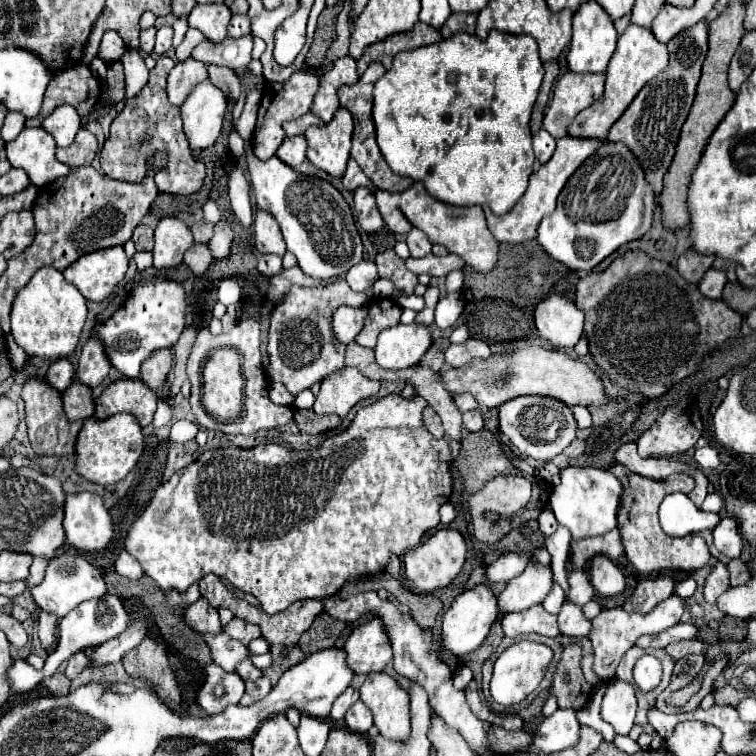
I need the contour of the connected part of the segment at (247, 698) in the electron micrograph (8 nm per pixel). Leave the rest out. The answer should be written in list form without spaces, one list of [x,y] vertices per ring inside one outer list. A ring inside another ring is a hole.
[[[259,678],[257,682],[247,682],[247,690],[245,690],[245,694],[243,694],[243,698],[241,698],[241,706],[251,706],[251,704],[255,704],[257,700],[261,700],[261,698],[265,698],[267,694],[269,694],[269,690],[271,690],[271,682],[269,682],[269,678]]]

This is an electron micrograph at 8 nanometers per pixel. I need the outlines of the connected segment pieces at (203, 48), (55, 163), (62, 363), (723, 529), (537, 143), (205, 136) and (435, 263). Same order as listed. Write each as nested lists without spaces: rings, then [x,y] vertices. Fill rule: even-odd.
[[[241,36],[237,40],[225,38],[223,42],[203,42],[193,52],[193,58],[241,72],[251,62],[251,50],[253,50],[253,36]]]
[[[23,128],[23,132],[5,146],[11,166],[23,168],[35,186],[45,186],[69,174],[71,166],[55,158],[55,148],[53,136],[43,128]]]
[[[67,358],[53,362],[45,374],[45,382],[55,390],[65,390],[65,386],[69,386],[71,378],[73,378],[73,366]]]
[[[725,516],[719,526],[713,528],[713,542],[717,546],[717,550],[727,556],[729,560],[735,560],[741,556],[743,552],[743,538],[739,532],[737,522],[731,516]]]
[[[541,128],[537,134],[533,134],[533,150],[535,150],[535,156],[537,156],[537,160],[539,160],[541,164],[549,162],[551,156],[553,156],[553,152],[555,152],[555,138],[549,136],[549,134]]]
[[[209,80],[201,82],[181,106],[185,136],[191,150],[203,150],[215,144],[221,134],[227,100]]]
[[[429,254],[427,258],[407,258],[405,266],[413,272],[413,274],[429,274],[433,278],[437,276],[447,276],[451,270],[459,270],[465,266],[465,262],[461,262],[461,258],[457,258],[455,254],[447,254],[445,258],[437,258],[433,254]]]

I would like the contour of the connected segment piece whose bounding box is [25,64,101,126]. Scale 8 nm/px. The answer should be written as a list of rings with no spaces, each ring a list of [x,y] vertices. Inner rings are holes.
[[[77,64],[69,70],[57,72],[45,90],[45,100],[41,112],[35,118],[29,118],[27,126],[41,126],[41,122],[63,104],[69,104],[77,110],[79,116],[85,116],[99,102],[101,84],[91,74],[87,64]]]

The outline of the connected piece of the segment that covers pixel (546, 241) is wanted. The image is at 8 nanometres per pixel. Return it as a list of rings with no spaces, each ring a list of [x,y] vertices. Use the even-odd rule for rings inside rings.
[[[605,142],[569,178],[557,198],[557,210],[539,224],[537,242],[553,260],[589,272],[619,246],[641,238],[651,228],[655,204],[653,188],[645,182],[633,154],[621,144]]]

